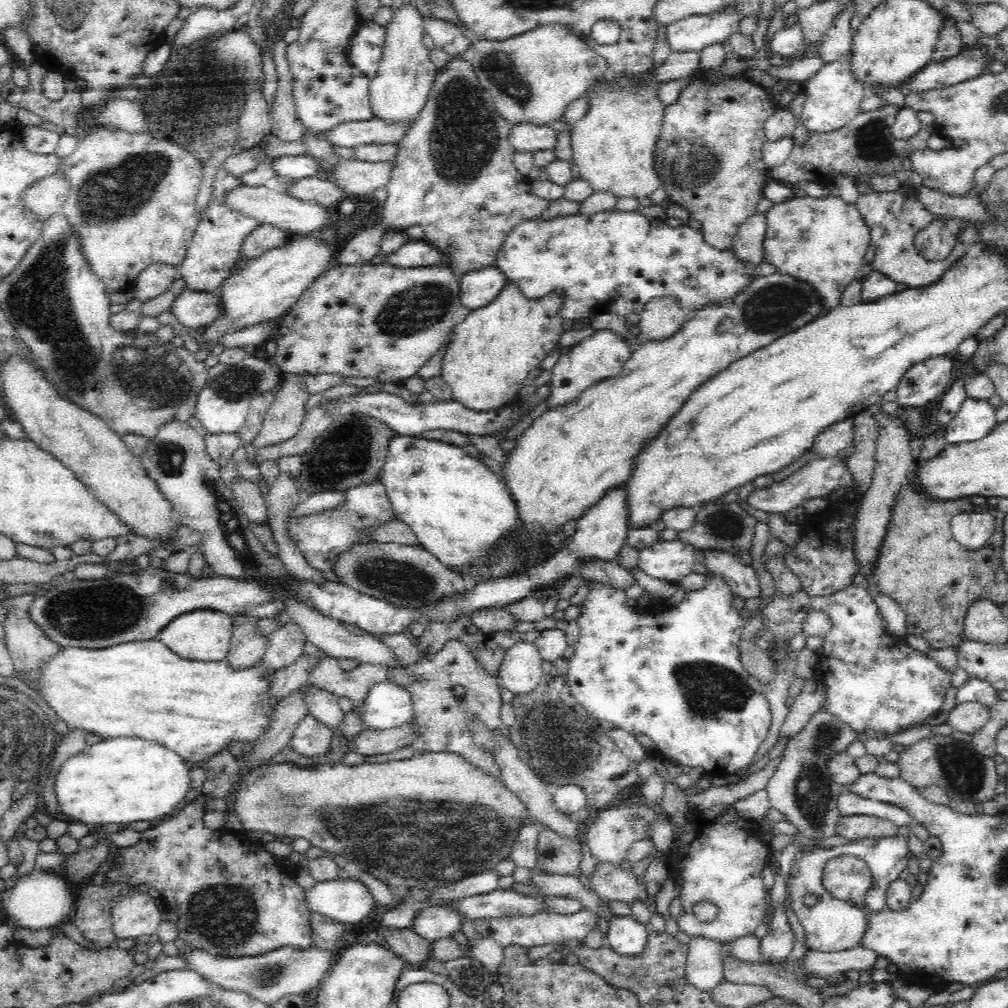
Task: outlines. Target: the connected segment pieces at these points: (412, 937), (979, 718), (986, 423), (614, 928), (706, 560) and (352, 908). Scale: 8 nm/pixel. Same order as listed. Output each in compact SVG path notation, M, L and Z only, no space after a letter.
M379 926L376 932L384 937L389 949L404 960L407 967L417 968L432 955L431 942L412 929L385 930Z
M980 702L957 703L949 712L947 723L954 731L974 734L980 730L989 719L989 707Z
M966 397L961 404L960 410L944 429L946 441L950 444L974 442L985 438L992 431L992 428L996 426L996 409L992 404L988 403L987 400L974 400Z
M632 915L615 916L609 921L605 940L614 952L637 957L645 949L648 933L647 926L634 920Z
M705 550L702 562L707 573L720 575L735 596L743 600L760 598L760 583L751 566L742 564L733 554L722 550Z
M356 879L316 882L305 890L309 910L336 922L363 922L377 904L366 885Z

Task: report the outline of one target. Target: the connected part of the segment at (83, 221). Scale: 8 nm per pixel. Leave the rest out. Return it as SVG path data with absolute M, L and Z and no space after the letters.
M102 127L96 130L94 134L89 134L82 140L78 140L77 147L74 152L62 160L61 166L64 166L64 175L70 183L69 193L66 194L66 202L62 206L60 213L66 217L68 223L72 225L72 229L78 233L80 237L80 246L82 253L89 261L90 269L94 274L102 278L106 286L106 293L126 291L131 289L135 278L147 266L162 263L170 266L178 266L186 254L188 245L193 239L194 231L198 226L198 213L196 213L197 194L201 185L203 165L198 162L194 155L186 149L172 144L168 140L156 140L156 136L144 134L130 134L129 132L114 128Z

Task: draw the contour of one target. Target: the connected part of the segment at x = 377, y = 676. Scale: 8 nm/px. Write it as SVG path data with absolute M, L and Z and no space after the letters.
M324 657L318 666L308 674L308 682L313 686L316 686L330 694L333 694L337 698L348 698L352 702L351 711L360 718L360 710L364 709L365 698L369 693L372 686L378 684L378 682L384 682L387 679L387 670L382 666L374 664L359 664L357 667L350 671L344 671L338 666L336 658Z

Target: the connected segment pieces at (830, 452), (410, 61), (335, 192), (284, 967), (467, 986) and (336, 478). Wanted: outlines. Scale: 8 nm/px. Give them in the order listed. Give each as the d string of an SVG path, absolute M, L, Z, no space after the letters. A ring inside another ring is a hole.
M854 417L841 421L832 424L815 439L815 444L812 446L815 458L834 457L838 454L847 454L851 450L854 444Z
M403 3L393 12L385 27L385 45L379 69L369 84L369 100L373 105L374 117L388 123L408 121L410 124L419 117L439 72L430 61L429 50L422 43L424 33L422 14L412 4Z
M316 175L296 180L287 188L286 193L305 201L320 203L322 206L336 206L349 196L330 179L319 179Z
M282 946L260 956L240 958L215 957L205 950L191 948L188 953L179 951L178 956L187 962L186 968L195 970L214 984L225 987L226 990L242 991L267 1005L278 1002L282 996L304 995L319 986L328 973L332 960L329 950L312 946L306 950Z
M462 956L457 959L445 962L448 970L448 978L462 992L469 997L478 996L482 999L482 994L486 986L492 981L492 975L482 966L482 964L470 956Z
M360 413L345 414L337 419L300 455L302 470L301 474L297 475L297 482L303 495L326 491L344 493L352 486L371 482L371 478L380 472L388 458L390 440L393 440L397 433L384 422ZM348 472L350 476L368 478L348 478Z

